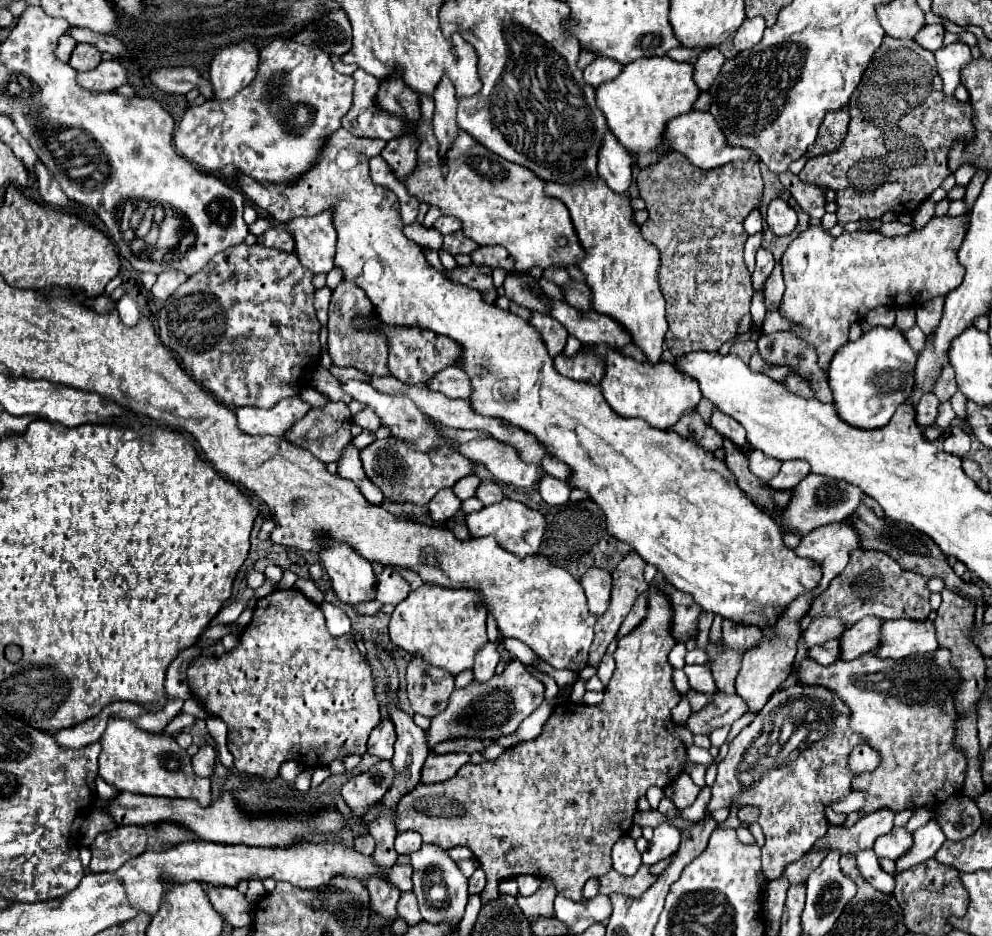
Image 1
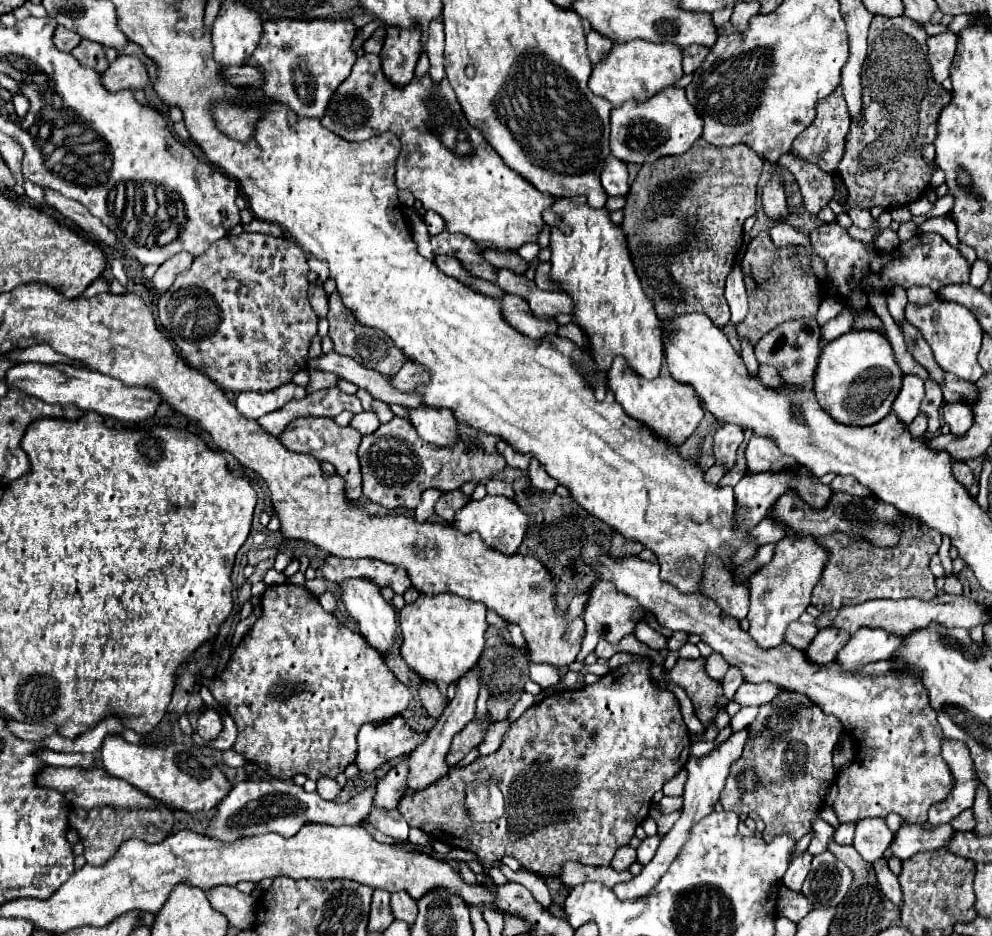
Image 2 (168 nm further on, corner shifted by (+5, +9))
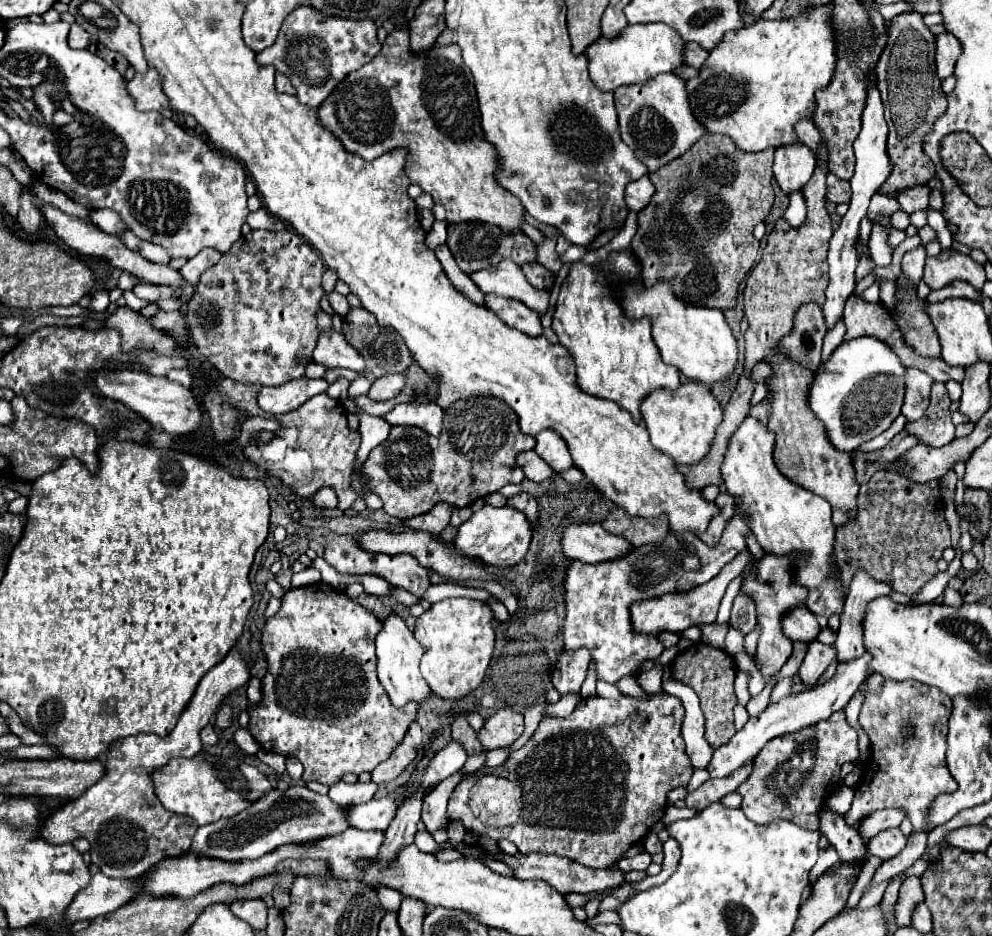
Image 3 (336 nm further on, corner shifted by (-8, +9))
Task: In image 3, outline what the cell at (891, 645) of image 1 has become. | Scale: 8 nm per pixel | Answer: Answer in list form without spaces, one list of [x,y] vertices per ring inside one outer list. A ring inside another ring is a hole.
[[[865,653],[861,659],[853,659],[853,663],[839,663],[835,677],[825,681],[823,685],[819,685],[815,689],[791,693],[791,695],[779,699],[777,703],[769,703],[761,715],[749,717],[745,727],[741,731],[737,731],[729,739],[729,743],[715,749],[713,759],[707,767],[709,775],[711,777],[725,777],[725,775],[729,775],[729,771],[735,771],[737,767],[741,767],[743,763],[753,759],[765,747],[767,741],[781,737],[781,735],[787,735],[787,733],[793,733],[793,731],[799,731],[803,727],[809,727],[817,721],[827,719],[831,713],[845,709],[845,705],[849,703],[849,699],[853,697],[853,693],[859,689],[859,685],[865,681],[867,675],[869,675],[869,653]]]

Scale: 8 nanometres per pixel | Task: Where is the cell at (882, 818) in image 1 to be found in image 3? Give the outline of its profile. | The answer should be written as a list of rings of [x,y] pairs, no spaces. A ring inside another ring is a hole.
[[[887,829],[869,839],[867,851],[881,859],[891,859],[905,847],[905,843],[907,837],[901,833],[901,829]]]

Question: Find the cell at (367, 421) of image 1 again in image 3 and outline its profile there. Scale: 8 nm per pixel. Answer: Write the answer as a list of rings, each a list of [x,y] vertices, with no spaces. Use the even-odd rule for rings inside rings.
[[[359,375],[359,377],[349,385],[349,397],[355,399],[355,397],[359,397],[359,395],[367,395],[369,387],[371,387],[371,379],[365,377],[365,375]]]

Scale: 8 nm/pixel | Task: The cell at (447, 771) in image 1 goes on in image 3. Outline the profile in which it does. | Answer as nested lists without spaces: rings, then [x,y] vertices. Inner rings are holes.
[[[507,707],[499,709],[491,719],[485,721],[485,727],[479,731],[479,737],[485,751],[491,751],[511,745],[515,739],[523,735],[523,729],[523,715]]]

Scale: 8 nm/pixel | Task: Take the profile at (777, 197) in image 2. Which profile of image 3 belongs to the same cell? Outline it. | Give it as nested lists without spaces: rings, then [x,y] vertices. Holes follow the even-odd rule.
[[[801,141],[781,145],[775,149],[773,175],[781,189],[785,193],[791,193],[795,189],[803,189],[803,185],[811,179],[815,161],[817,161],[815,153]]]

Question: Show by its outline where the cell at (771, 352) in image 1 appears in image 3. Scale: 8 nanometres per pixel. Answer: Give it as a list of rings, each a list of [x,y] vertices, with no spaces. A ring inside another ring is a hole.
[[[805,303],[795,311],[793,329],[779,341],[789,359],[815,371],[821,363],[825,321],[817,303]]]

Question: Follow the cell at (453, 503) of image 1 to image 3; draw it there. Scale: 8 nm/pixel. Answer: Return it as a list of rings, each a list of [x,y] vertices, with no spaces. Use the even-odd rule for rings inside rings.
[[[437,503],[437,507],[433,507],[433,511],[405,519],[403,523],[409,529],[419,529],[419,531],[429,531],[433,535],[439,535],[449,525],[451,511],[453,511],[453,507],[449,507],[447,503]]]

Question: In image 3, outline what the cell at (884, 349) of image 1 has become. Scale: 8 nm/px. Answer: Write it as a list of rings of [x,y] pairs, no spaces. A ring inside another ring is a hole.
[[[879,339],[843,341],[817,369],[809,389],[809,407],[825,425],[827,439],[837,451],[851,453],[865,441],[881,435],[901,413],[905,393],[905,369]]]

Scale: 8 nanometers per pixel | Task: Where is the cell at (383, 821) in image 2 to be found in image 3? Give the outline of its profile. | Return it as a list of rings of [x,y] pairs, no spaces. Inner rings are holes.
[[[385,797],[385,799],[373,799],[369,803],[361,803],[361,805],[349,805],[345,811],[345,819],[351,827],[357,827],[357,829],[385,831],[385,827],[389,827],[389,823],[393,821],[395,813],[397,813],[395,799]]]

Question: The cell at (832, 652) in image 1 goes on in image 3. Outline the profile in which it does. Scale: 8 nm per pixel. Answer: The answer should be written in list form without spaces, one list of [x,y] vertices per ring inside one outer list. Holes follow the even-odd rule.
[[[805,605],[789,609],[783,615],[781,625],[783,625],[783,633],[791,641],[815,641],[821,631],[815,615]]]

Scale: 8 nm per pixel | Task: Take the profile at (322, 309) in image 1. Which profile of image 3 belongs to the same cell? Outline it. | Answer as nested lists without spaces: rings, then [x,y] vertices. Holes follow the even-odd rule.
[[[333,291],[331,295],[329,295],[329,303],[331,303],[331,307],[333,307],[333,311],[337,313],[337,315],[341,315],[341,317],[345,317],[347,313],[349,313],[349,303],[347,303],[347,299],[343,297],[343,295],[339,295],[337,291]]]

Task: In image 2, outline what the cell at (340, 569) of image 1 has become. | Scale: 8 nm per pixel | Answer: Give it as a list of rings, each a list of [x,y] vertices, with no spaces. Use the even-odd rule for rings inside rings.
[[[364,577],[358,579],[344,579],[342,583],[338,583],[340,587],[340,601],[344,603],[346,611],[350,617],[354,617],[360,625],[360,633],[362,637],[374,647],[378,649],[378,653],[386,655],[388,649],[394,645],[394,637],[396,637],[396,611],[394,607],[384,601],[384,597],[380,595],[380,587]]]

